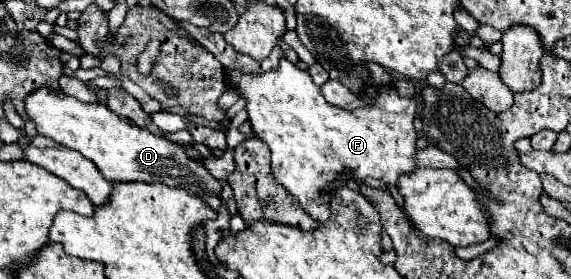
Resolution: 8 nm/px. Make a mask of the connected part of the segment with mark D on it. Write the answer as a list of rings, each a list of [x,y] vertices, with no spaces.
[[[41,87],[25,99],[25,109],[35,123],[39,135],[57,141],[69,149],[79,151],[91,159],[103,177],[111,183],[163,183],[167,187],[179,187],[191,191],[191,195],[219,195],[221,183],[195,159],[185,153],[185,147],[165,137],[139,129],[129,119],[119,117],[103,103],[83,103],[61,91]]]

